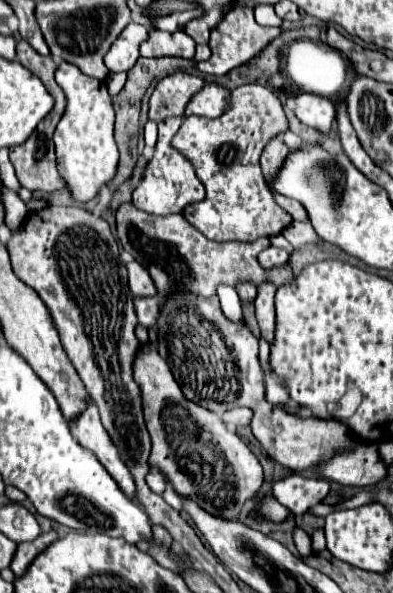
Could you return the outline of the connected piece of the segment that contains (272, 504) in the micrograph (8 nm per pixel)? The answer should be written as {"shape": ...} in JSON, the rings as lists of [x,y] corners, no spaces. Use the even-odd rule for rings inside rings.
{"shape":[[[270,497],[270,499],[266,499],[266,501],[262,503],[260,513],[262,513],[264,517],[272,519],[272,521],[284,521],[284,519],[290,515],[290,511],[288,511],[284,505],[280,505],[274,497]]]}

